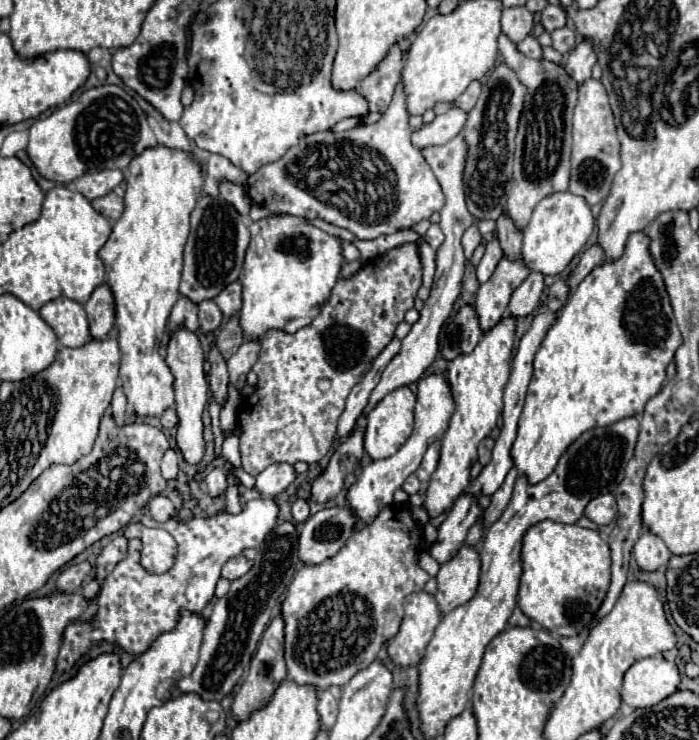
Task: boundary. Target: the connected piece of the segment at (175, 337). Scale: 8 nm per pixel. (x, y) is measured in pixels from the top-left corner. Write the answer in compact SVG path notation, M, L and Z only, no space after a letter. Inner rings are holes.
M176 327L170 333L166 363L176 377L176 383L174 383L176 403L174 403L174 407L176 407L178 419L180 419L176 443L178 443L178 449L182 451L184 459L192 465L198 465L202 461L202 455L204 455L202 411L204 411L204 405L208 403L208 381L206 381L206 373L204 373L204 351L202 351L198 335L194 331L188 331L186 327Z

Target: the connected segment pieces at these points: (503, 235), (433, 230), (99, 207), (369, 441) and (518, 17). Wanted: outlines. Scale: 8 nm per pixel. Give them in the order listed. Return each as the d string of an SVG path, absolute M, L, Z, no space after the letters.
M506 209L502 211L500 219L496 221L496 229L498 229L498 239L502 245L502 251L506 257L516 259L520 257L520 247L522 247L522 231L516 229L514 221L506 215Z
M432 223L432 225L430 225L430 229L428 229L428 231L426 231L426 235L424 235L424 241L426 241L432 249L440 247L440 243L444 241L444 233L440 231L440 227L438 227L436 223Z
M112 191L112 193L104 195L104 197L94 199L94 201L92 201L92 207L94 207L96 211L100 211L104 217L116 221L116 219L122 215L122 211L124 211L124 201L122 201L122 197L118 197L118 195Z
M400 387L392 393L388 393L366 417L366 433L364 433L364 449L372 459L386 459L394 455L400 445L406 443L406 439L412 433L414 427L414 403L416 395L410 391L410 387Z
M512 7L502 13L502 33L510 41L514 43L522 41L526 35L532 33L532 29L534 29L534 19L526 7Z

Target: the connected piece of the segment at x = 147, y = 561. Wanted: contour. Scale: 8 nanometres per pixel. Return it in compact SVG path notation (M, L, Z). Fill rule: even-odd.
M130 523L124 529L124 535L128 539L138 537L142 541L142 567L148 573L160 575L174 565L177 544L167 531L144 527L142 523Z

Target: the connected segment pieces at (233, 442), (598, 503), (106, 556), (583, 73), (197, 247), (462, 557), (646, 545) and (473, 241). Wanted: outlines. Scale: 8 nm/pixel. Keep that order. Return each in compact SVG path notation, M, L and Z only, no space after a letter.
M223 432L222 455L225 461L230 462L234 467L241 467L241 455L239 451L239 438L233 432Z
M606 493L606 495L598 495L594 497L588 505L586 505L586 511L584 515L594 521L598 527L602 525L608 525L614 517L616 517L618 509L616 509L616 499L612 493Z
M124 535L114 537L102 549L102 553L96 557L96 575L98 575L98 579L108 577L112 573L112 569L118 565L118 561L126 557L126 551L128 551L128 539Z
M580 41L568 55L568 61L564 69L568 75L572 75L578 83L584 83L584 79L590 79L592 65L596 63L596 51L592 41Z
M202 195L192 211L192 231L184 249L184 271L180 293L188 295L194 303L214 299L228 283L234 283L242 271L244 253L250 235L244 217L220 195Z
M462 545L452 559L442 563L436 581L436 601L442 613L452 611L460 603L466 603L476 593L480 579L480 555L474 547Z
M644 529L640 539L634 545L634 557L642 571L656 571L664 563L668 563L672 553L668 551L668 547L664 545L664 541L658 535Z
M474 223L474 225L470 225L470 227L464 231L464 235L462 235L462 247L464 247L466 259L472 257L474 249L480 245L480 241L482 241L482 235L480 235L480 231L478 231L478 225Z

